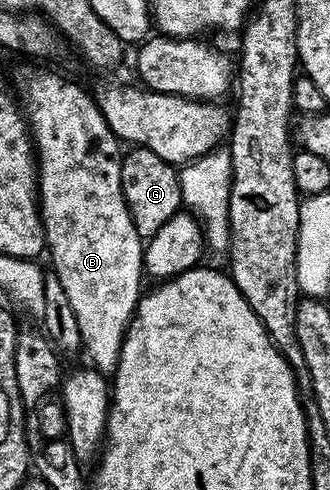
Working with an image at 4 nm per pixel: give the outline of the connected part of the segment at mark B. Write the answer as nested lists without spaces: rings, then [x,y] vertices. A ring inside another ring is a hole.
[[[24,64],[16,72],[16,88],[20,91],[18,103],[27,119],[34,145],[40,220],[44,223],[47,255],[52,255],[51,267],[58,282],[66,289],[74,318],[78,318],[83,355],[92,359],[89,361],[96,371],[115,373],[124,333],[128,331],[128,323],[132,321],[142,295],[140,276],[145,275],[144,244],[138,230],[134,230],[120,185],[121,141],[108,129],[93,93],[79,88],[74,81],[63,80],[56,72]]]

